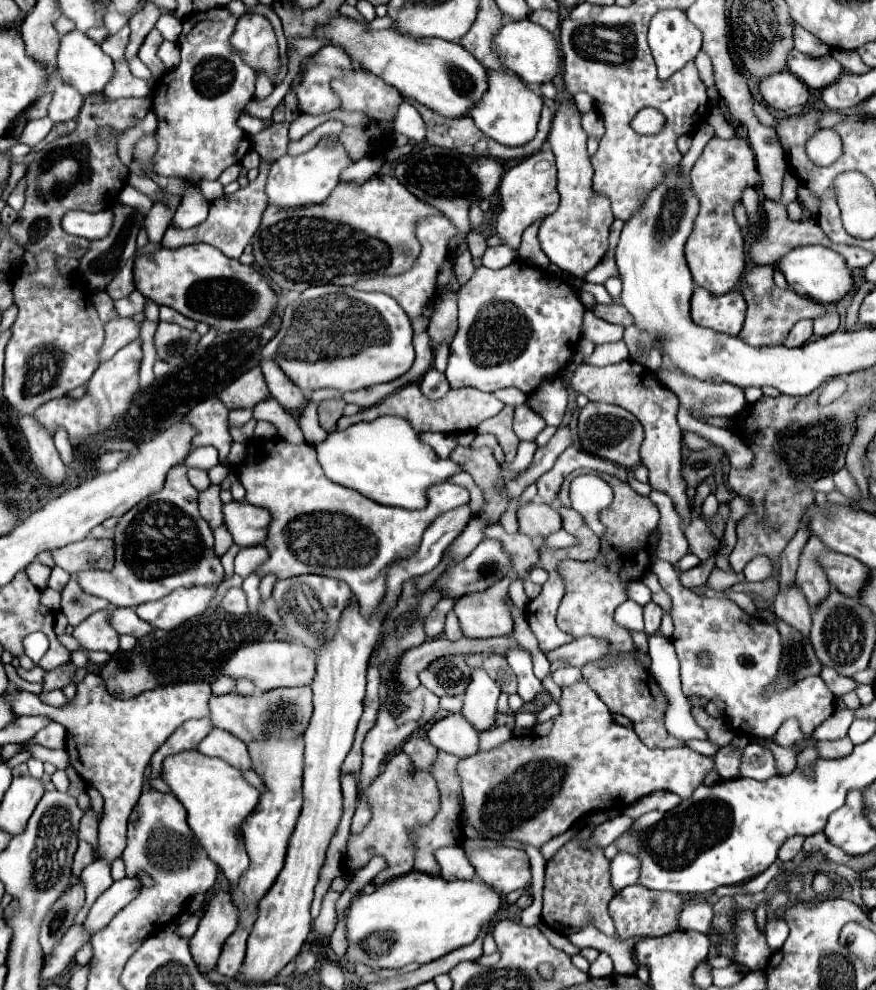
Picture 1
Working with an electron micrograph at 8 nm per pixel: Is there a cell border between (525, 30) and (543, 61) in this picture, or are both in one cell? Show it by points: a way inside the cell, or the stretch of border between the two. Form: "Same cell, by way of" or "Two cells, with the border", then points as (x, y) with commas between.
Same cell, by way of (542, 44)

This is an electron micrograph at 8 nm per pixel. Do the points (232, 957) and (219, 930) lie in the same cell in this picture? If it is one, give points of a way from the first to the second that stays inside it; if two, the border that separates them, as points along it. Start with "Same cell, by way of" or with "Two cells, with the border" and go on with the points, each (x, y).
Two cells, with the border (216, 969), (216, 965), (224, 941), (227, 940), (227, 938), (233, 932), (235, 932), (235, 930), (239, 926)

